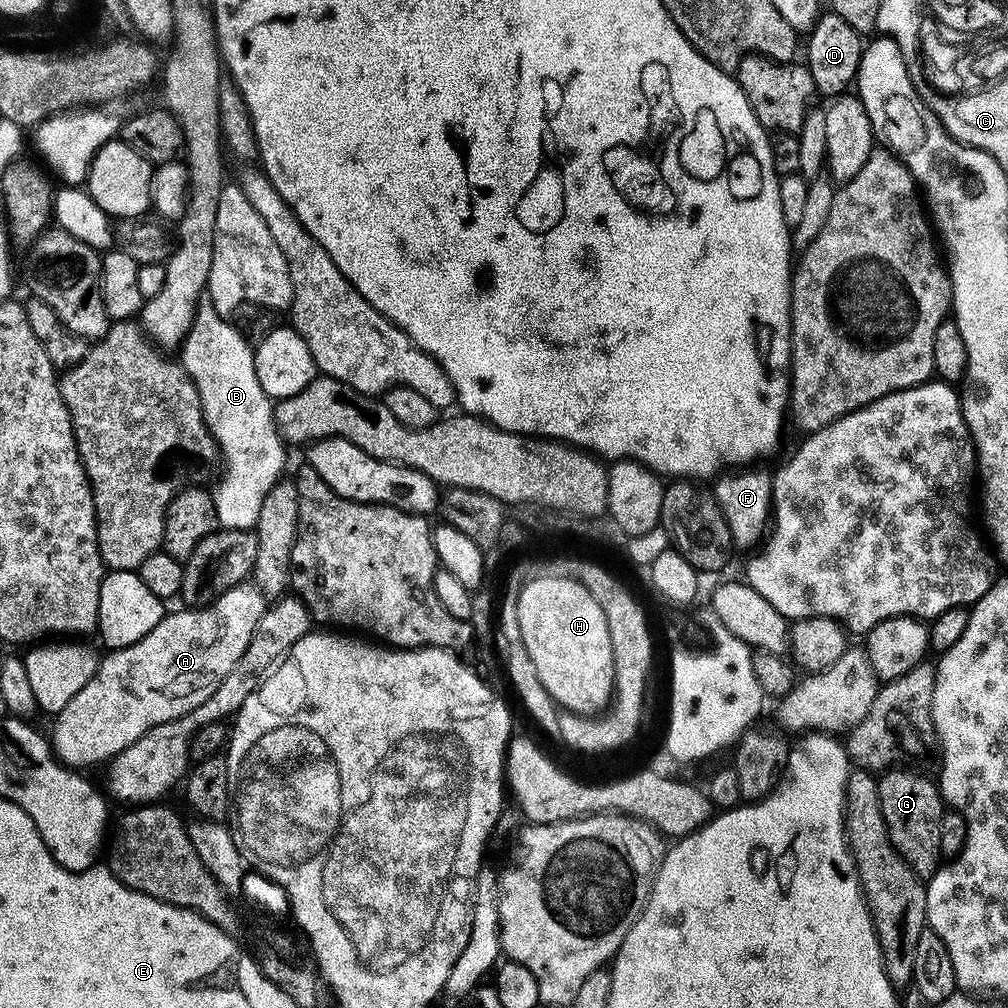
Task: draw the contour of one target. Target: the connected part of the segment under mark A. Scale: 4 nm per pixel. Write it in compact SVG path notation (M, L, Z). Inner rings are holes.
M245 582L226 590L212 604L202 608L185 607L185 612L169 611L138 642L125 648L109 651L108 657L101 659L96 665L96 673L91 680L85 680L80 688L71 693L66 706L55 713L56 725L50 731L52 751L61 764L73 770L88 770L91 764L103 765L117 756L130 742L138 742L146 730L158 726L162 722L170 722L170 718L178 718L198 702L206 702L214 690L234 670L234 662L242 658L246 646L252 641L254 626L258 626L258 618L262 618L266 607L266 598L260 589L251 582Z

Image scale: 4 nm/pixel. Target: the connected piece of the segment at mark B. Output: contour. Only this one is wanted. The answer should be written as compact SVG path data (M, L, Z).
M201 299L196 308L196 317L188 331L182 345L182 363L188 371L188 376L198 390L198 398L202 402L202 414L210 434L216 439L220 447L224 477L220 485L212 492L212 501L216 507L216 518L222 528L250 528L255 529L258 510L262 506L262 498L270 491L270 486L284 475L285 441L280 438L280 431L276 428L274 402L262 390L258 382L258 374L254 374L254 348L249 344L243 332L235 323L214 310L212 301Z

